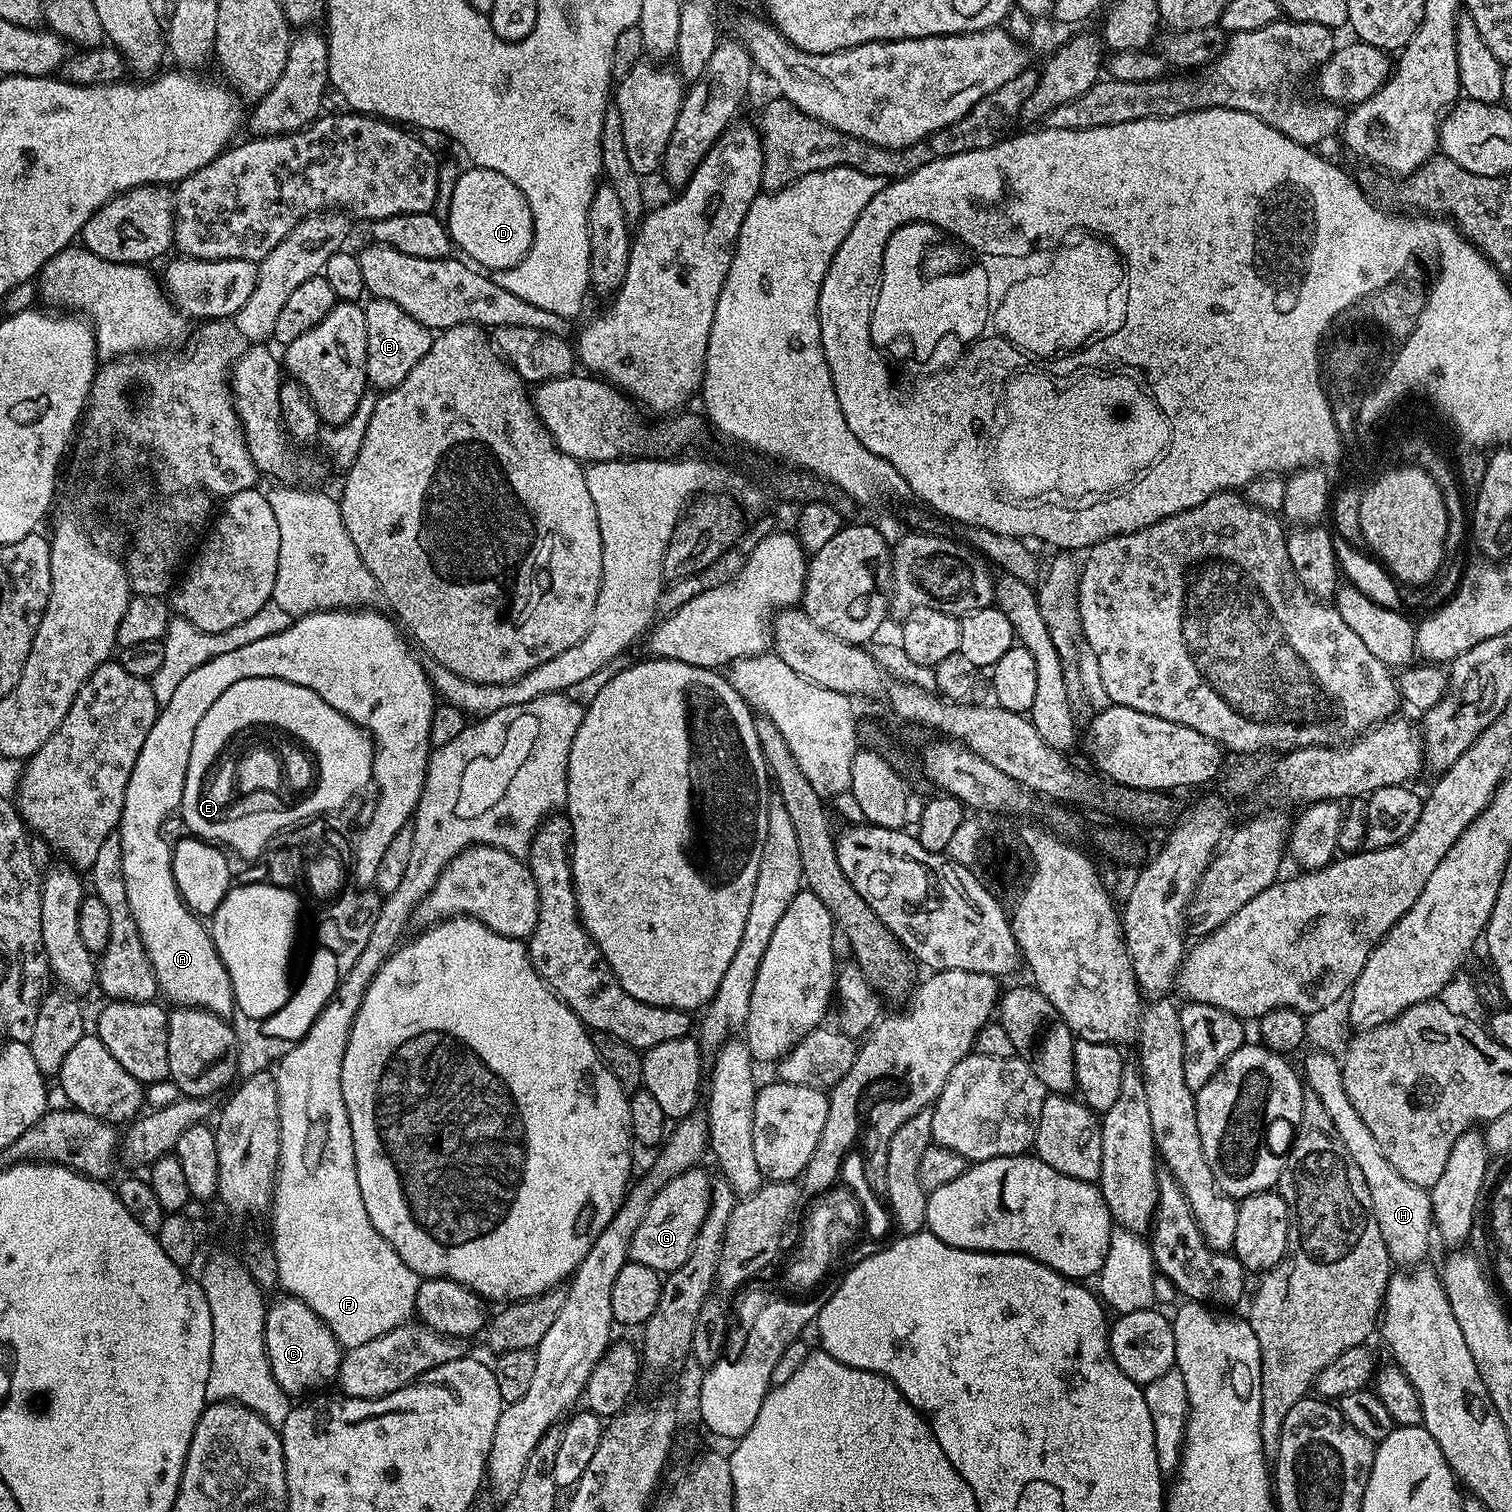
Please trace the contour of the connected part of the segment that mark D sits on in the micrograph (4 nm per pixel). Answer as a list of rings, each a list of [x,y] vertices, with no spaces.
[[[468,166],[468,169],[457,178],[456,185],[452,188],[452,197],[448,200],[446,227],[449,236],[458,245],[458,248],[465,252],[463,255],[473,265],[484,270],[513,268],[528,253],[532,245],[532,214],[522,190],[518,190],[518,186],[514,186],[514,182],[510,182],[510,178],[489,168]]]

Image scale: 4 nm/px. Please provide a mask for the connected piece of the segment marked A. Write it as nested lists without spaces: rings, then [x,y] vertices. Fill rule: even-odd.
[[[317,610],[311,612],[308,616],[293,619],[290,627],[282,630],[282,634],[273,634],[270,638],[261,638],[259,642],[250,642],[246,646],[241,646],[238,650],[229,650],[227,654],[218,654],[218,658],[210,658],[210,662],[202,662],[202,666],[198,666],[198,670],[190,670],[190,674],[186,674],[186,678],[174,690],[174,695],[170,697],[170,702],[163,704],[157,711],[154,726],[150,726],[150,734],[146,734],[146,743],[142,745],[142,751],[138,754],[138,762],[134,762],[134,770],[130,774],[130,782],[126,782],[126,802],[122,806],[118,831],[120,841],[122,842],[122,874],[124,875],[123,886],[126,890],[126,902],[130,906],[132,923],[138,926],[138,934],[142,934],[142,942],[146,946],[146,954],[150,958],[152,969],[156,975],[157,989],[162,993],[162,996],[165,996],[165,998],[163,997],[165,1001],[173,1000],[172,1004],[176,1006],[202,1008],[223,1018],[230,1017],[229,1015],[233,1015],[234,1012],[230,974],[214,946],[211,931],[205,925],[204,928],[200,925],[200,922],[202,922],[201,917],[193,912],[184,903],[183,897],[180,896],[179,888],[175,884],[174,874],[172,873],[172,848],[169,842],[167,844],[160,837],[160,827],[163,826],[164,819],[171,812],[175,813],[182,802],[182,794],[186,786],[186,774],[190,766],[190,746],[194,746],[194,730],[198,730],[198,722],[202,722],[202,717],[206,715],[206,710],[210,710],[210,706],[214,706],[214,702],[218,702],[218,698],[222,698],[222,694],[226,694],[226,690],[230,690],[230,686],[234,686],[234,682],[242,682],[242,678],[250,678],[251,676],[269,676],[270,678],[278,678],[298,686],[306,686],[306,690],[314,690],[314,694],[318,694],[318,698],[322,698],[322,702],[326,702],[329,706],[334,706],[334,710],[338,710],[338,714],[350,718],[358,727],[364,729],[371,736],[374,745],[372,754],[372,784],[374,789],[376,788],[374,803],[380,808],[384,808],[384,806],[388,806],[388,808],[390,806],[394,806],[394,808],[398,808],[398,806],[400,808],[416,808],[418,806],[420,795],[424,789],[424,779],[426,778],[430,755],[430,718],[436,709],[438,697],[433,689],[432,681],[428,679],[427,667],[423,663],[420,665],[419,658],[408,649],[409,641],[406,639],[405,633],[398,627],[397,621],[391,615],[388,615],[389,617],[383,616],[380,612],[372,611],[376,610]]]

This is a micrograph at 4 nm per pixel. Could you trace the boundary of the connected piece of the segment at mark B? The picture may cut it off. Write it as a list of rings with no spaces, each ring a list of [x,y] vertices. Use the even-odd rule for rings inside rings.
[[[369,299],[363,305],[366,318],[366,374],[373,389],[387,390],[396,388],[422,362],[422,354],[430,350],[434,336],[422,322],[410,318],[402,306],[394,306],[389,300]]]

